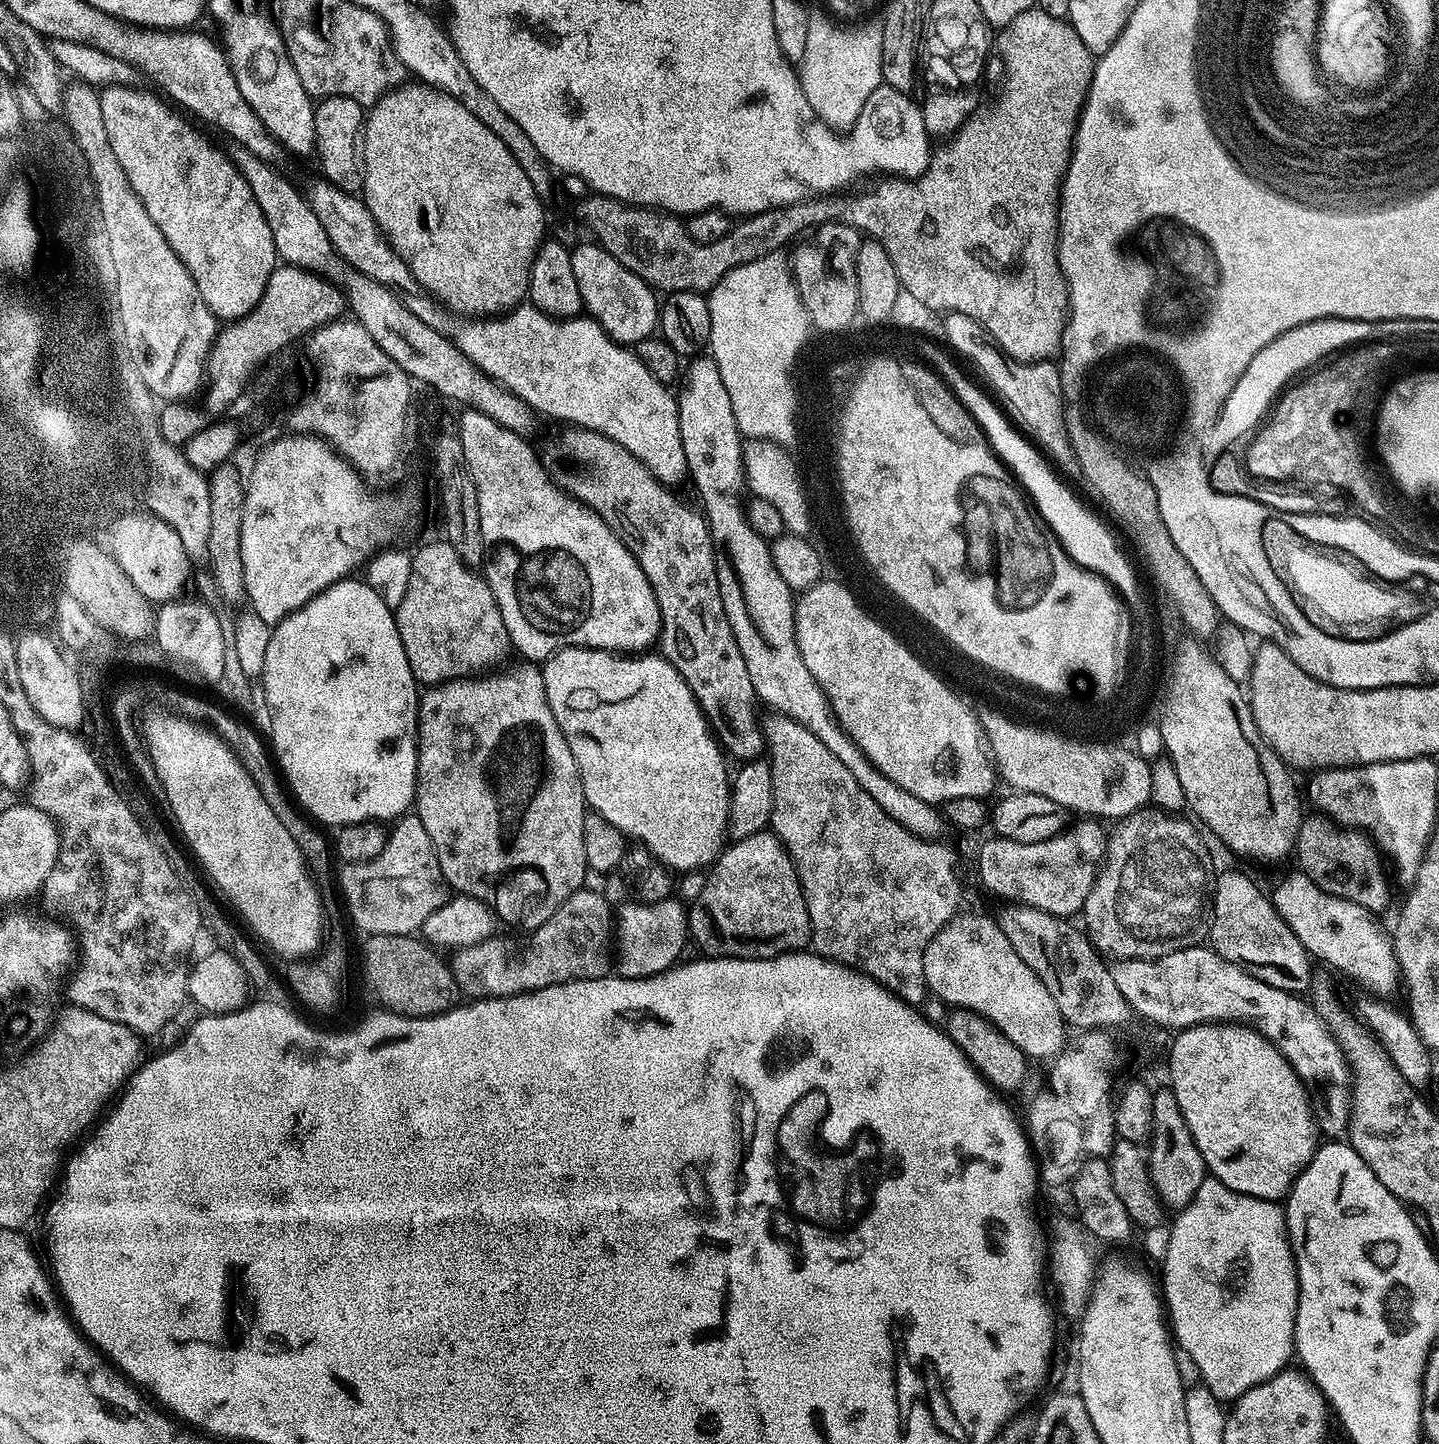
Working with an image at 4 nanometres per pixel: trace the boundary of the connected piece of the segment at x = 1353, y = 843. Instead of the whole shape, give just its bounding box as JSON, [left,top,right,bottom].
[1294,815,1388,914]

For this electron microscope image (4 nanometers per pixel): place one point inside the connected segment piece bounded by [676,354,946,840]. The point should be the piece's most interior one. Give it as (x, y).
(760, 607)

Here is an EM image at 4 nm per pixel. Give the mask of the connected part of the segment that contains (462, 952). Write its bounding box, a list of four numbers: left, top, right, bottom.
[451,890,614,998]

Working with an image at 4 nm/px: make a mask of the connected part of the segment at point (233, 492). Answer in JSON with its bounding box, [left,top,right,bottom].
[206,463,246,604]

